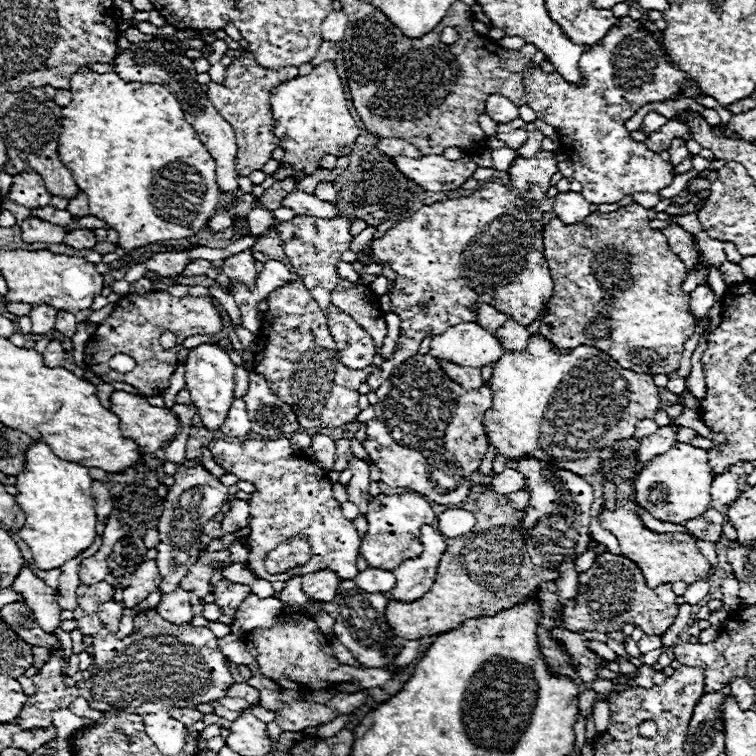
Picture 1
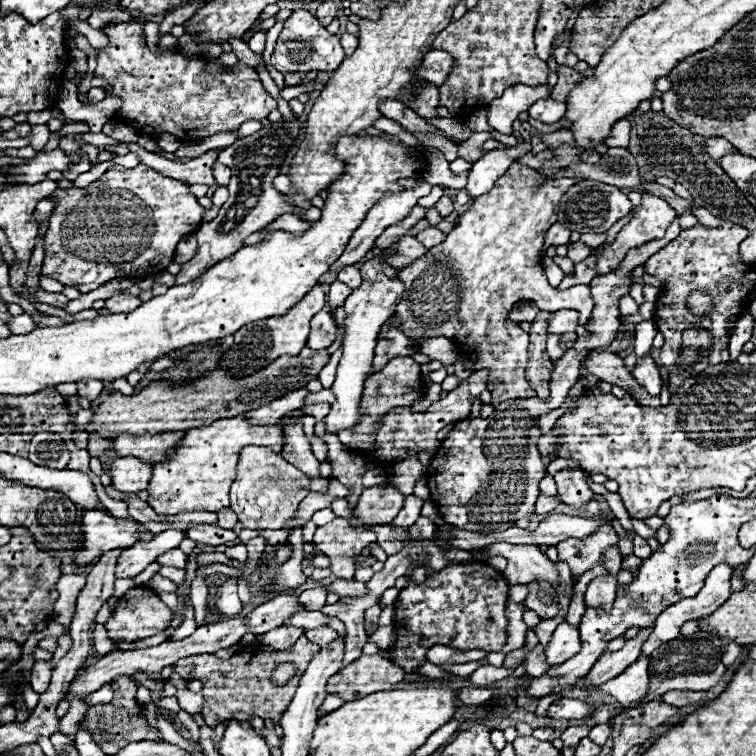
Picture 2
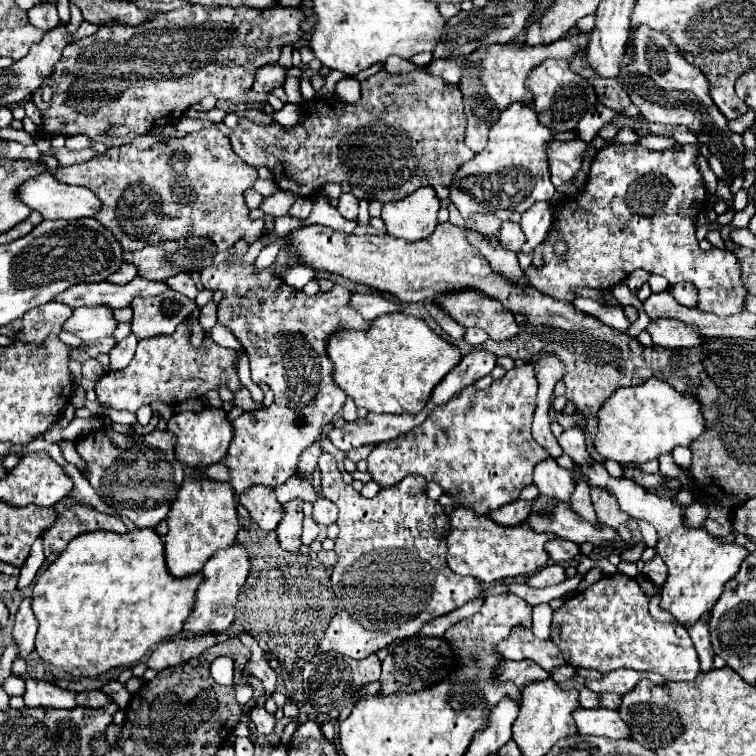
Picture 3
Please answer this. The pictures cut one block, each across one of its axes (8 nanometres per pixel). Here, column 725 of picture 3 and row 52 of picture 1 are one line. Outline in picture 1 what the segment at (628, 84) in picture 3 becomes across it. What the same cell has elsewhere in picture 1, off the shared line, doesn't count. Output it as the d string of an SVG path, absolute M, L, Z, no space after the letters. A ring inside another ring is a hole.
M142 42L142 46L132 44L128 50L118 50L116 58L112 62L116 68L114 72L124 80L124 82L160 82L162 86L168 86L172 94L184 102L184 118L186 122L196 130L200 142L206 146L206 150L212 154L216 162L216 182L220 186L220 192L234 204L236 202L236 192L238 192L238 170L236 170L236 134L232 126L216 112L212 102L208 100L206 92L202 86L196 82L196 70L192 66L192 60L182 58L180 54L168 52L160 42Z

